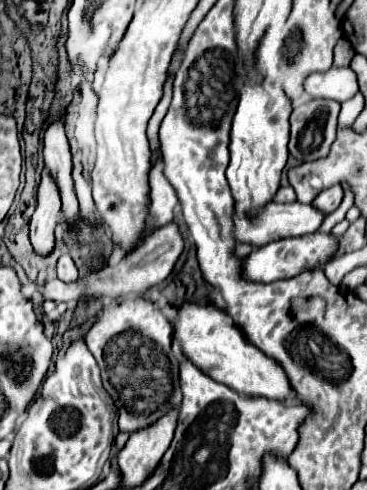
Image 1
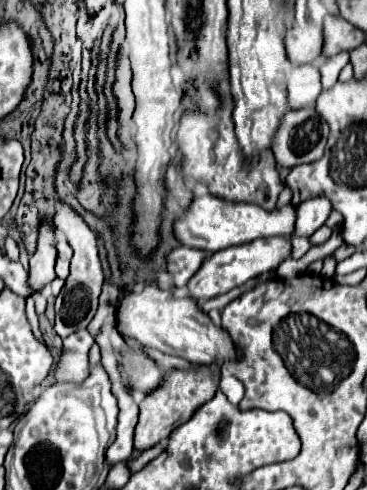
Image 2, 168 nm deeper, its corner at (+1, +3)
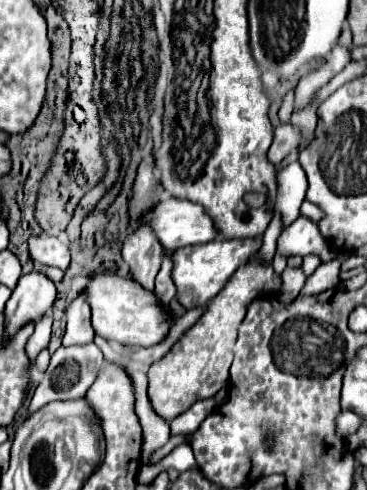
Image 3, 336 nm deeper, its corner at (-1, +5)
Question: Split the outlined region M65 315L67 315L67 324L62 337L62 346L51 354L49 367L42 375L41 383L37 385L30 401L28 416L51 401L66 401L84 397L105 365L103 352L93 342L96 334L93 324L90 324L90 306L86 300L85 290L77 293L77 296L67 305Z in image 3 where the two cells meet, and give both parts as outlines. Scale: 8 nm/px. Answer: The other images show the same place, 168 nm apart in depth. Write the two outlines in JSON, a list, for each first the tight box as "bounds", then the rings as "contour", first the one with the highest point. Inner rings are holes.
[{"bounds":[62,291,93,346],"contour":[[[86,291],[77,293],[77,296],[65,309],[67,324],[62,346],[84,345],[93,342],[93,324],[90,324],[90,306],[86,300]]]},{"bounds":[28,342,105,416],"contour":[[[94,342],[61,346],[51,354],[50,359],[49,367],[42,375],[41,383],[37,385],[30,401],[28,416],[51,401],[66,401],[84,397],[105,365],[103,352]]]}]

